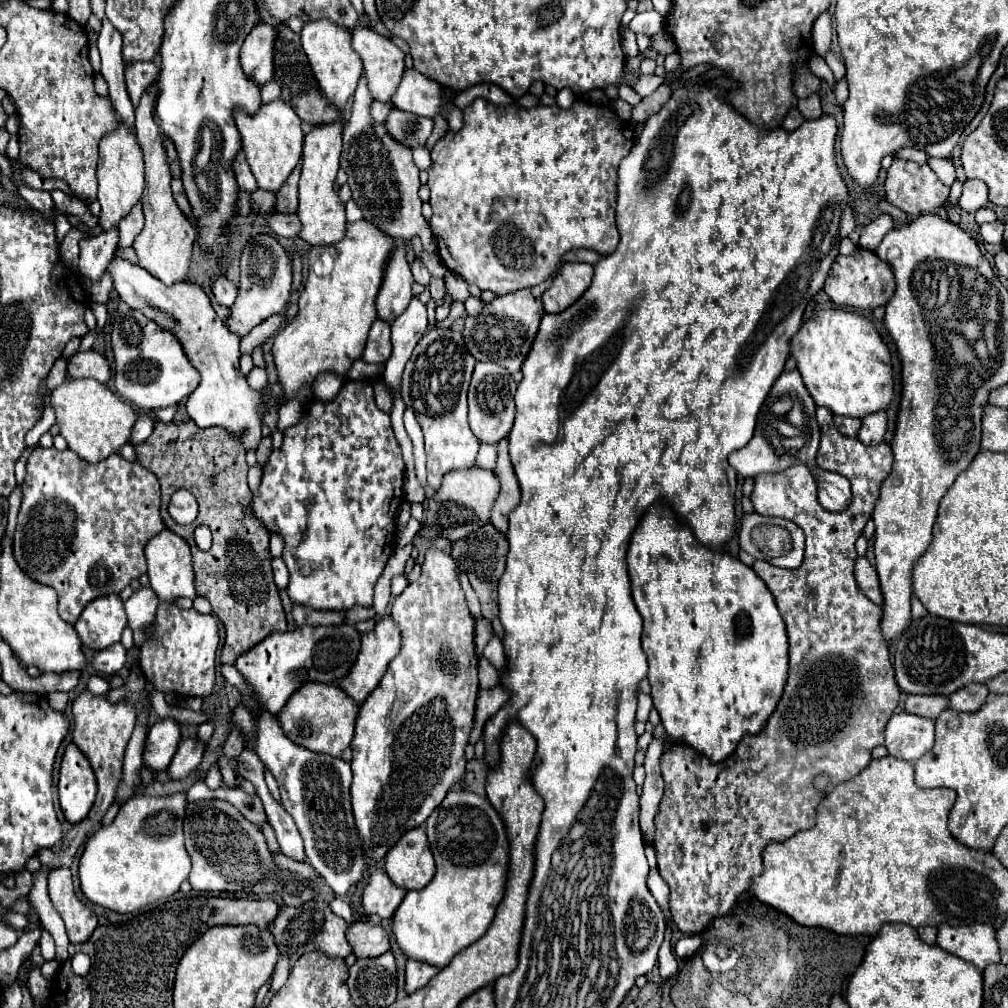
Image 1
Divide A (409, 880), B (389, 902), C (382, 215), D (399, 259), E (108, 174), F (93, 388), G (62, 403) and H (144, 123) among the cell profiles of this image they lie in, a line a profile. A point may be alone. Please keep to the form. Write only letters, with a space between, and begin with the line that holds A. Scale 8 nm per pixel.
A
B
C
D
E
F G
H

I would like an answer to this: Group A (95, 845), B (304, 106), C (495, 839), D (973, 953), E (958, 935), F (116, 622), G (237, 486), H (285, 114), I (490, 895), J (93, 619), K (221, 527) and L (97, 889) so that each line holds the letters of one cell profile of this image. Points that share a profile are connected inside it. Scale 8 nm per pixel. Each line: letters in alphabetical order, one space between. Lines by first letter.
A L
B
C I
D E
F J
G K
H

